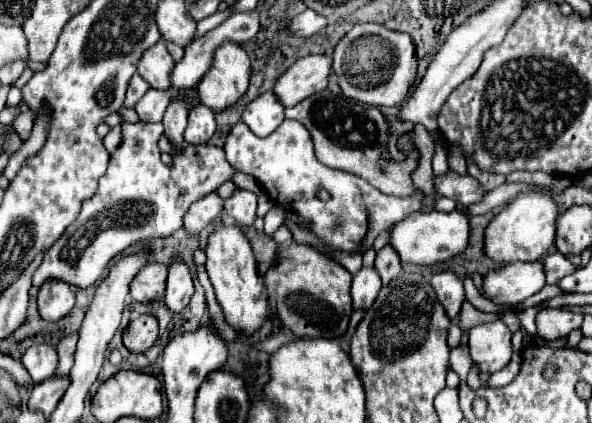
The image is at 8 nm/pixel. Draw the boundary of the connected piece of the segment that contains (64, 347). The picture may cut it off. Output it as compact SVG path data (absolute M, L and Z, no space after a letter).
M72 332L68 336L64 336L58 342L58 356L60 356L60 364L58 364L58 374L68 374L70 368L74 366L74 354L76 354L76 342L78 342L78 332Z

